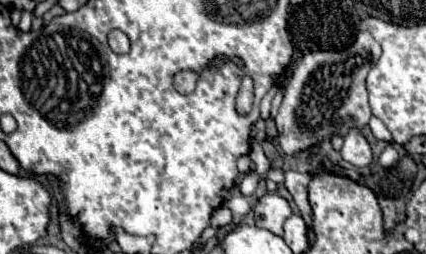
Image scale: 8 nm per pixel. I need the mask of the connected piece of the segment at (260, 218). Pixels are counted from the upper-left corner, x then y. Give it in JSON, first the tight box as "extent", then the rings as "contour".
{"extent":[254,192,292,234],"contour":[[[276,192],[264,194],[254,208],[254,222],[260,228],[266,228],[274,234],[282,234],[282,222],[292,214],[292,208],[286,198]]]}

